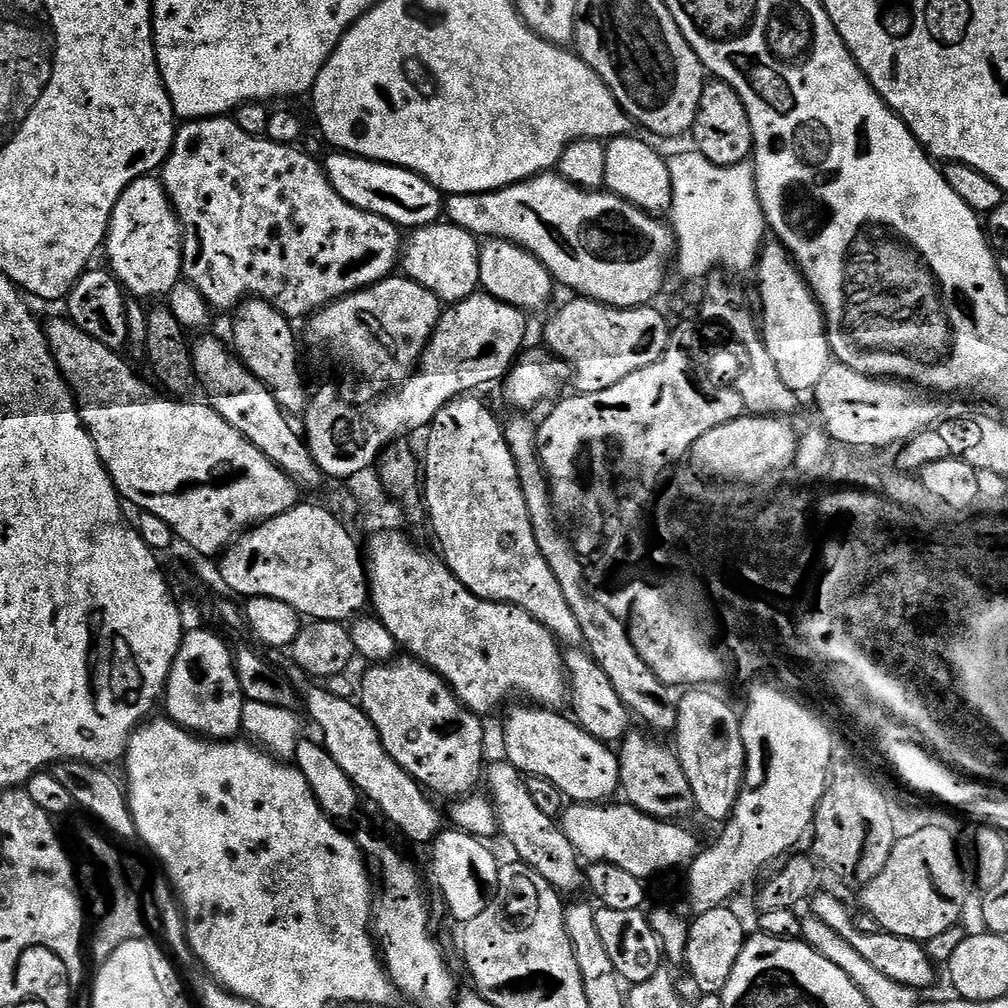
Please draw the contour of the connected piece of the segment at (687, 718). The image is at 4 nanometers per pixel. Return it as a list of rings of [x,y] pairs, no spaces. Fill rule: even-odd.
[[[688,690],[685,696],[679,697],[676,705],[676,726],[674,751],[682,770],[686,770],[686,779],[690,781],[690,790],[694,790],[696,812],[708,820],[727,821],[732,815],[740,787],[744,781],[744,747],[740,733],[740,716],[720,696],[715,696],[712,690]]]

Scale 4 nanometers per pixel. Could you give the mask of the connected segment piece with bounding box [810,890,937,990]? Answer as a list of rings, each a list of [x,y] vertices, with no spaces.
[[[817,891],[816,895],[812,897],[811,915],[826,922],[826,926],[830,926],[830,930],[834,930],[834,934],[838,934],[843,940],[850,942],[850,946],[854,946],[854,950],[858,950],[858,954],[862,954],[862,958],[866,958],[866,962],[870,962],[870,966],[874,966],[874,970],[878,970],[878,974],[886,974],[886,978],[917,990],[928,988],[935,982],[935,970],[937,971],[937,969],[934,967],[934,961],[928,956],[927,947],[921,941],[895,936],[883,930],[859,933],[853,924],[853,913],[848,912],[847,906],[834,893],[824,891]]]

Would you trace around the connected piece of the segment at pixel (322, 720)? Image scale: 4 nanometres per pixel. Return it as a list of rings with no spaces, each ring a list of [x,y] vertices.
[[[316,686],[304,692],[304,708],[308,716],[320,727],[324,749],[342,766],[344,773],[365,797],[368,796],[380,807],[380,812],[400,832],[405,832],[416,844],[431,845],[445,827],[440,812],[431,804],[429,793],[406,770],[402,770],[386,754],[378,732],[370,722],[359,703],[347,700],[344,696],[335,696],[331,687]]]

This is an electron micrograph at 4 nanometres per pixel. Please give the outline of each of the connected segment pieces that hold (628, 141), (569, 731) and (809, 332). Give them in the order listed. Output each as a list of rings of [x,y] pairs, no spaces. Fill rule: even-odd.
[[[635,134],[614,136],[606,144],[606,178],[607,191],[615,196],[629,200],[645,212],[664,214],[672,207],[672,180],[669,161],[660,157],[656,148],[651,148],[644,140],[639,140]]]
[[[527,706],[528,708],[512,708],[504,720],[504,752],[503,755],[525,777],[541,776],[554,786],[569,801],[578,804],[599,804],[613,799],[620,787],[620,761],[617,753],[612,752],[605,741],[594,738],[587,730],[580,727],[575,719],[559,716],[559,711],[543,706]]]
[[[768,242],[763,245],[758,263],[759,272],[760,300],[764,303],[762,335],[766,350],[770,350],[770,358],[774,358],[774,366],[778,366],[778,375],[782,382],[786,382],[786,386],[790,386],[790,390],[798,394],[811,393],[834,360],[832,348],[828,345],[824,313],[816,303],[808,281],[783,244]]]

